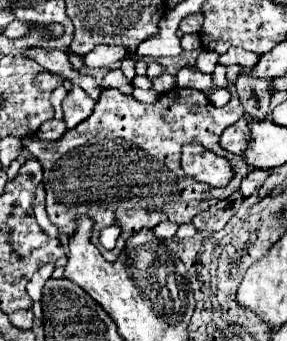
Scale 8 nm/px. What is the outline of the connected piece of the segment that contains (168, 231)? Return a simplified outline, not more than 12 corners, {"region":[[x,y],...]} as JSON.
{"region":[[160,223],[152,231],[158,239],[174,237],[176,223]]}

